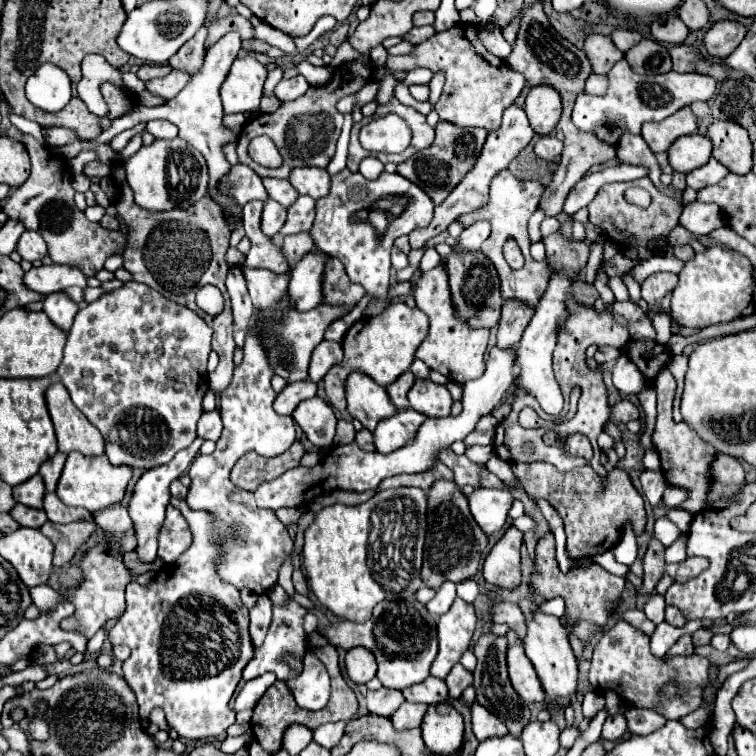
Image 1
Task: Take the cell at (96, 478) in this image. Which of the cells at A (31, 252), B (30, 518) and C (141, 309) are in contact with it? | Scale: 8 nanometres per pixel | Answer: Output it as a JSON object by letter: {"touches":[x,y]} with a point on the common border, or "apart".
{"A":"apart","B":"apart","C":{"touches":[117,464]}}

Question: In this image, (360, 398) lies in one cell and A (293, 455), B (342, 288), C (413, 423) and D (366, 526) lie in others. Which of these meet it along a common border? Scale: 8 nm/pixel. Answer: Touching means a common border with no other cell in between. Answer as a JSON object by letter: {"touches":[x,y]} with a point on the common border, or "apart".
{"A":"apart","B":"apart","C":{"touches":[383,418]},"D":"apart"}

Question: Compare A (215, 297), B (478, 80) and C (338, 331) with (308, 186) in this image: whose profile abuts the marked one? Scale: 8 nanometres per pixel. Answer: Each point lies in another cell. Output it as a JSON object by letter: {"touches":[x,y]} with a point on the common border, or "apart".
{"A":"apart","B":"apart","C":"apart"}

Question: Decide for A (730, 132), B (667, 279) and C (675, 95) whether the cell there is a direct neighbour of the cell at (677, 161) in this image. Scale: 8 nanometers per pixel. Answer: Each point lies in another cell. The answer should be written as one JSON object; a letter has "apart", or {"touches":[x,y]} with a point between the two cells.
{"A":{"touches":[711,143]},"B":"apart","C":"apart"}

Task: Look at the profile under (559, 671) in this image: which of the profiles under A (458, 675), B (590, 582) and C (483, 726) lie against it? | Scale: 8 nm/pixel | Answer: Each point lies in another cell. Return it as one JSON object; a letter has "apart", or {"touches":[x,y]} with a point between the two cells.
{"A":"apart","B":{"touches":[566,625]},"C":"apart"}

